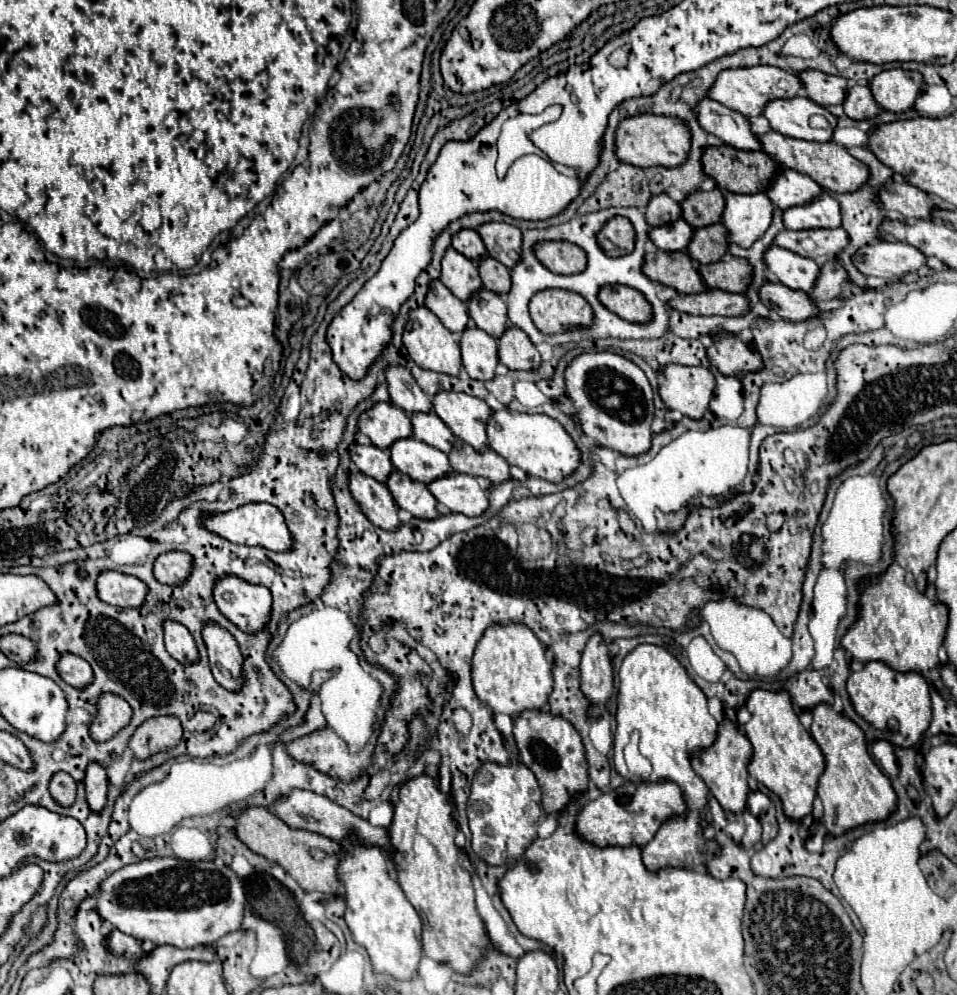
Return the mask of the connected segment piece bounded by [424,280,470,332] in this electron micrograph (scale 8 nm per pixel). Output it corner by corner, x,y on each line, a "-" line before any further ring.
440,280
430,284
430,292
426,294
424,304
442,320
450,332
462,332
466,328
466,320
470,320
470,316
466,318
466,304
458,300

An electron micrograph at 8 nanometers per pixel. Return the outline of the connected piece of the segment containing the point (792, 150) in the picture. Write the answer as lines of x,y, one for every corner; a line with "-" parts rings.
770,130
766,134
758,134
758,140
762,144
762,152
766,152
768,156
774,156
774,160
778,160
778,164
782,164
782,166
810,176
824,190
852,192
868,180
868,168
862,162
858,162
856,158
852,158
846,152
846,148
838,146
836,142
806,142
806,140
798,140
798,138
788,138
774,130

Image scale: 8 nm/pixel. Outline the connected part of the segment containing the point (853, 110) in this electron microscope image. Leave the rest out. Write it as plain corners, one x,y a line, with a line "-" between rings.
852,86
852,88
848,88
842,108
844,108
844,114
848,118
852,118
852,120
872,118
872,116
876,116
880,112
880,108
876,106
868,86

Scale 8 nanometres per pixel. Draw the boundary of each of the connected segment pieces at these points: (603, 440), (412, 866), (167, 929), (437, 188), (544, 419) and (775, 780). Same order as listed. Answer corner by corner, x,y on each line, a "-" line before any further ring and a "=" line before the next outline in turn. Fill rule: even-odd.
584,352
564,370
566,396
574,402
574,416
582,432
600,446
624,456
640,456
650,450
654,402
646,374
628,358
614,352
=
422,772
400,786
388,832
396,880
422,918
424,954
436,962
450,964
456,972
468,974
488,946
488,936
476,910
472,876
460,866
460,850
454,844
458,832
454,812
454,802
442,792
438,778
=
152,858
128,864
100,884
96,912
114,928
138,940
194,948
214,944
242,924
246,896
242,880
220,860
186,862
180,858
=
490,124
480,128
478,134
466,142
450,140
442,146
436,162
430,166
426,180
420,186
420,216
414,224
400,232
378,272
330,322
326,342
330,344
334,362
346,376
360,380
392,338
390,326
398,308
412,296
418,274
430,264
432,238
452,220
478,210
490,210
=
494,410
486,422
488,446
498,452
508,464
522,468
530,476
538,476
550,482
562,480
566,474
576,470
580,452
566,430
554,418
546,414
520,414
504,410
=
754,690
746,702
752,718
744,724
746,736
752,742
752,758
748,762
748,774
776,792
784,804
788,818
800,820
812,812
812,800
816,796
816,784
824,770
824,756
810,732
800,724
794,712
790,694
786,690

